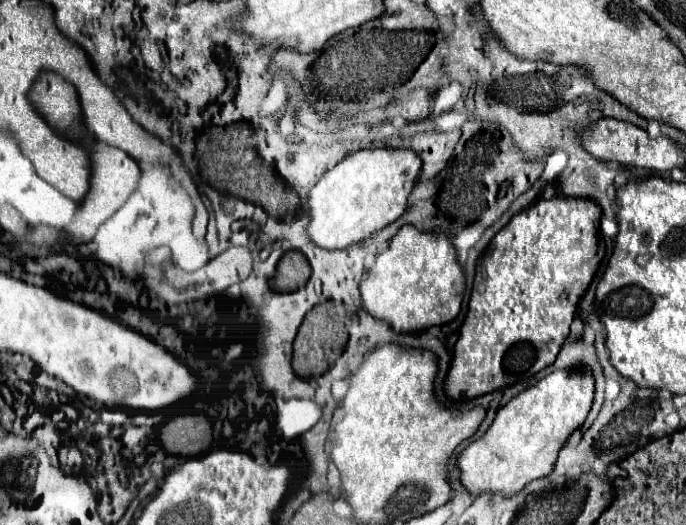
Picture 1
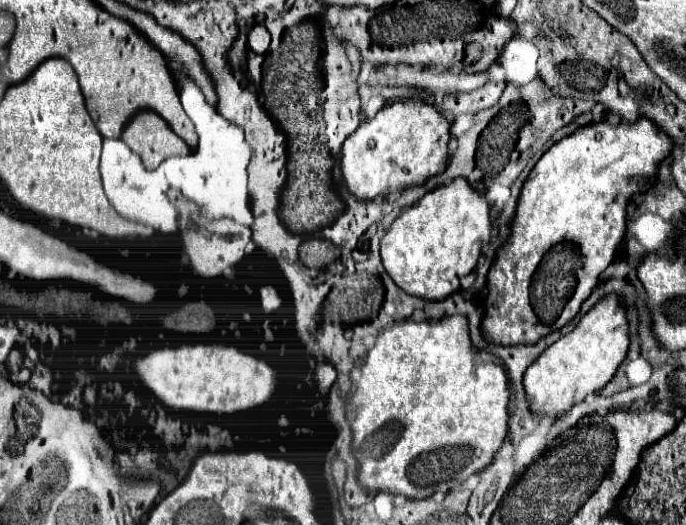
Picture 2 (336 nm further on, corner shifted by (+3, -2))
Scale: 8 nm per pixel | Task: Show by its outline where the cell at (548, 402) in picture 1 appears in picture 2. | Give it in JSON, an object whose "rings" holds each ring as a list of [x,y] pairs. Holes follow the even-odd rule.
{"rings":[[[607,294],[599,300],[569,332],[563,334],[555,344],[545,348],[539,358],[527,368],[523,384],[525,396],[531,400],[533,414],[555,414],[563,416],[569,408],[581,402],[587,394],[599,392],[617,372],[625,360],[629,348],[629,322],[627,310],[619,304],[617,294]]]}

